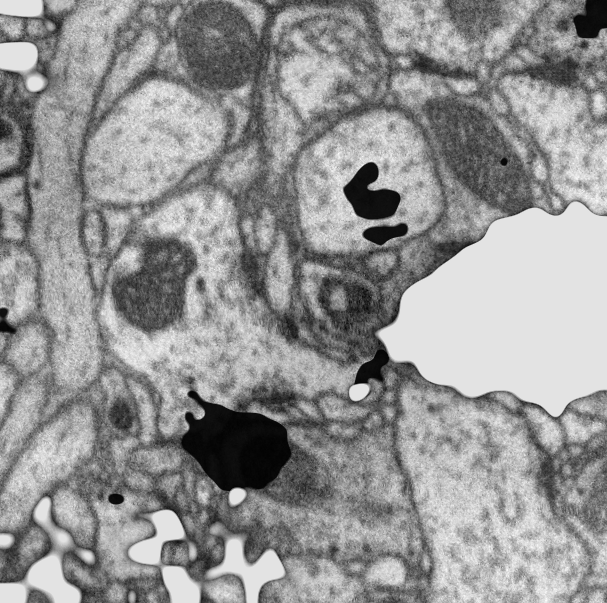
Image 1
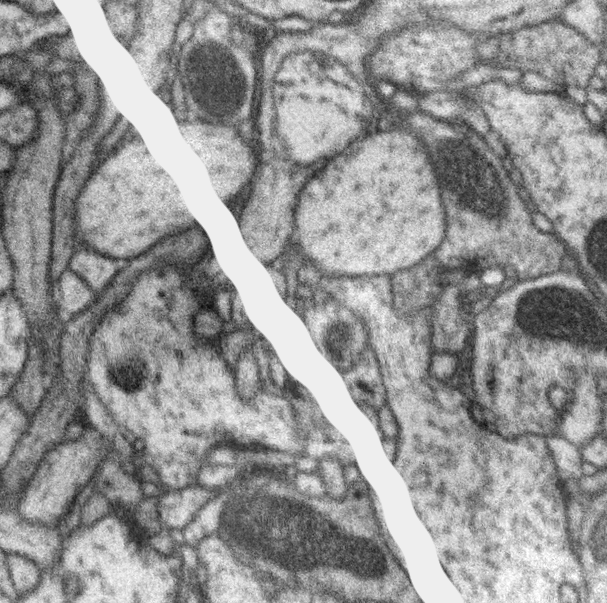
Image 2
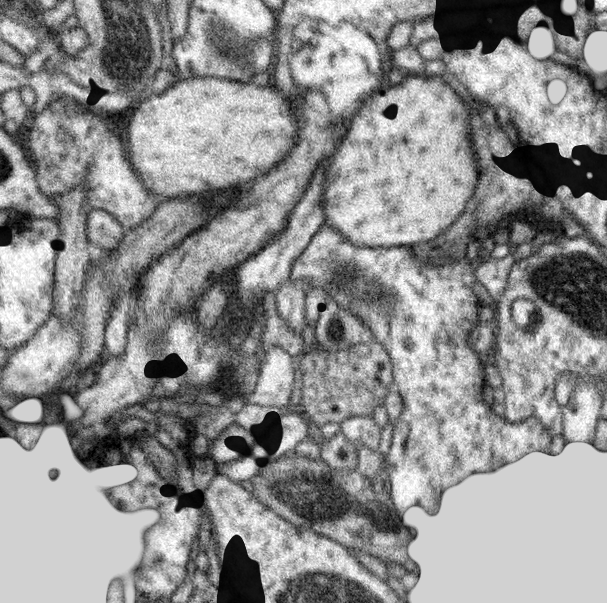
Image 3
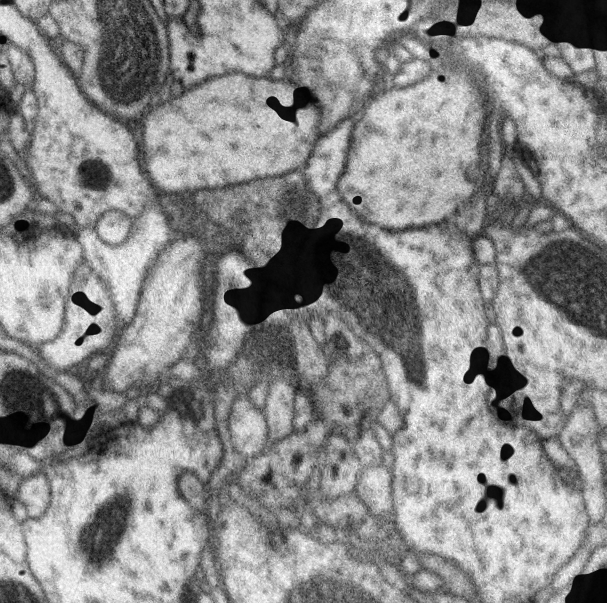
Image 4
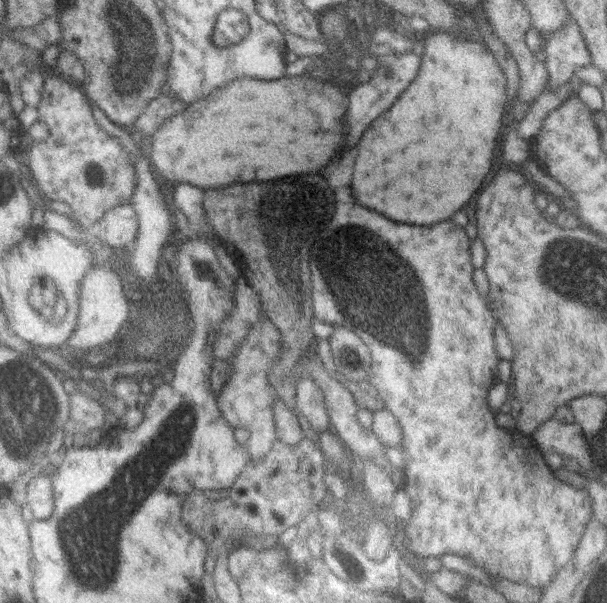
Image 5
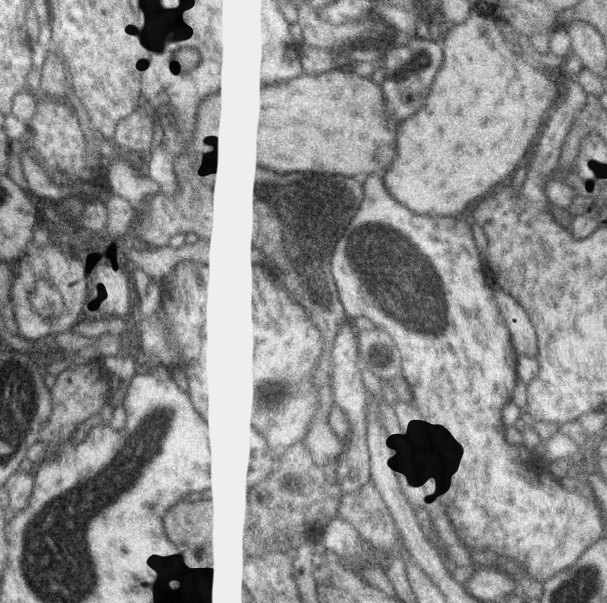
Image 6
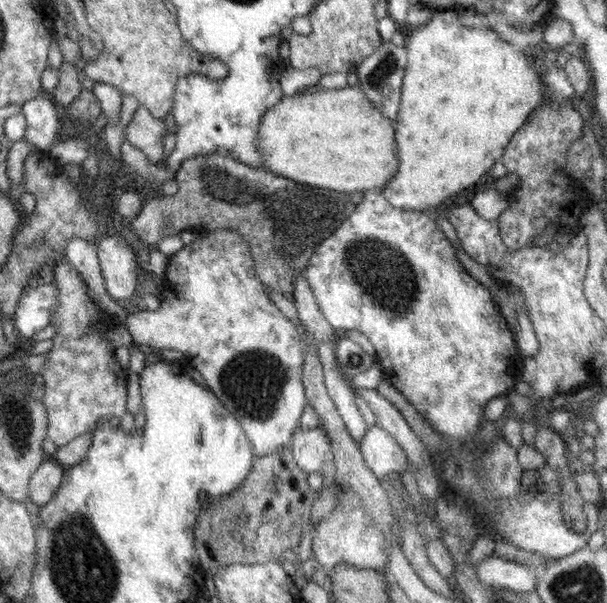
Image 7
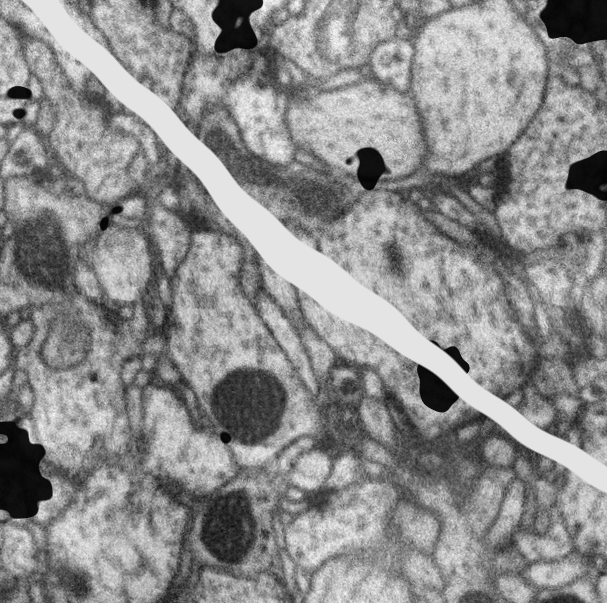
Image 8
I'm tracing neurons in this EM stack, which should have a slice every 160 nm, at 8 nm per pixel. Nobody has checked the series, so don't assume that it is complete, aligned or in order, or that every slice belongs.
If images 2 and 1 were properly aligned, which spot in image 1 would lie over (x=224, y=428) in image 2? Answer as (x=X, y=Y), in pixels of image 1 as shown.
(x=248, y=374)

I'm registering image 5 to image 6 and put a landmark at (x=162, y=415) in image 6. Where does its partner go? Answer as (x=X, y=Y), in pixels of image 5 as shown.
(x=182, y=416)

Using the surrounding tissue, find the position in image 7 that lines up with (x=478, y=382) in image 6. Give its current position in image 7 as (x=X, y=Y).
(x=462, y=368)

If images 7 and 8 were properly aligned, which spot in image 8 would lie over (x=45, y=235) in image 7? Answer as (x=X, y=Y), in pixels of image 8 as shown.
(x=39, y=248)

